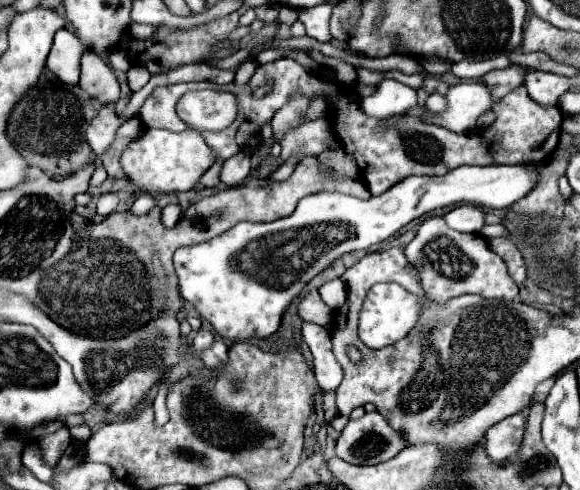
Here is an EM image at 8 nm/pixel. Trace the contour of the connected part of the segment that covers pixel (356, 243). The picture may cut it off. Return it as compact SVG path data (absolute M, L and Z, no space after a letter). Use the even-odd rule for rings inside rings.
M492 164L492 166L460 166L454 168L452 172L446 172L444 176L408 176L394 184L384 194L370 196L368 200L360 200L340 192L318 192L300 200L292 216L264 224L240 222L222 236L216 236L208 242L178 248L173 255L178 288L182 298L192 304L200 318L208 320L222 338L234 340L268 338L280 328L286 308L304 290L304 286L342 256L384 242L414 218L420 218L422 214L436 208L462 202L486 208L508 208L516 200L526 196L526 192L530 192L534 184L536 172L532 166Z

